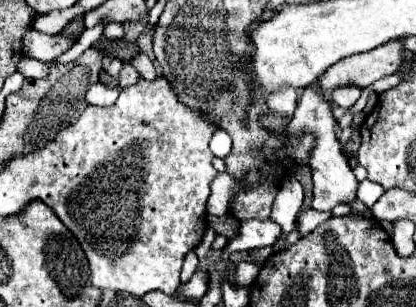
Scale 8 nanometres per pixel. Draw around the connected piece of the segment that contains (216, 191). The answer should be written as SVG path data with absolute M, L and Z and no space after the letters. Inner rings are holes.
M218 172L216 180L210 182L210 198L206 202L208 216L224 216L230 210L230 200L238 190L238 180L226 172Z

